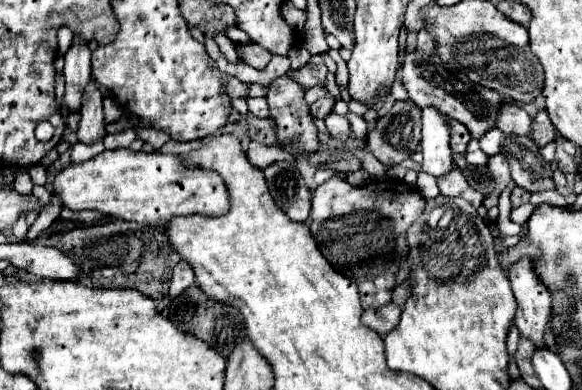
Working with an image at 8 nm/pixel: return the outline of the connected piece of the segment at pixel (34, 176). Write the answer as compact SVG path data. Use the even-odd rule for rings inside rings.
M41 164L32 165L28 173L35 185L45 185L47 183L47 170Z

